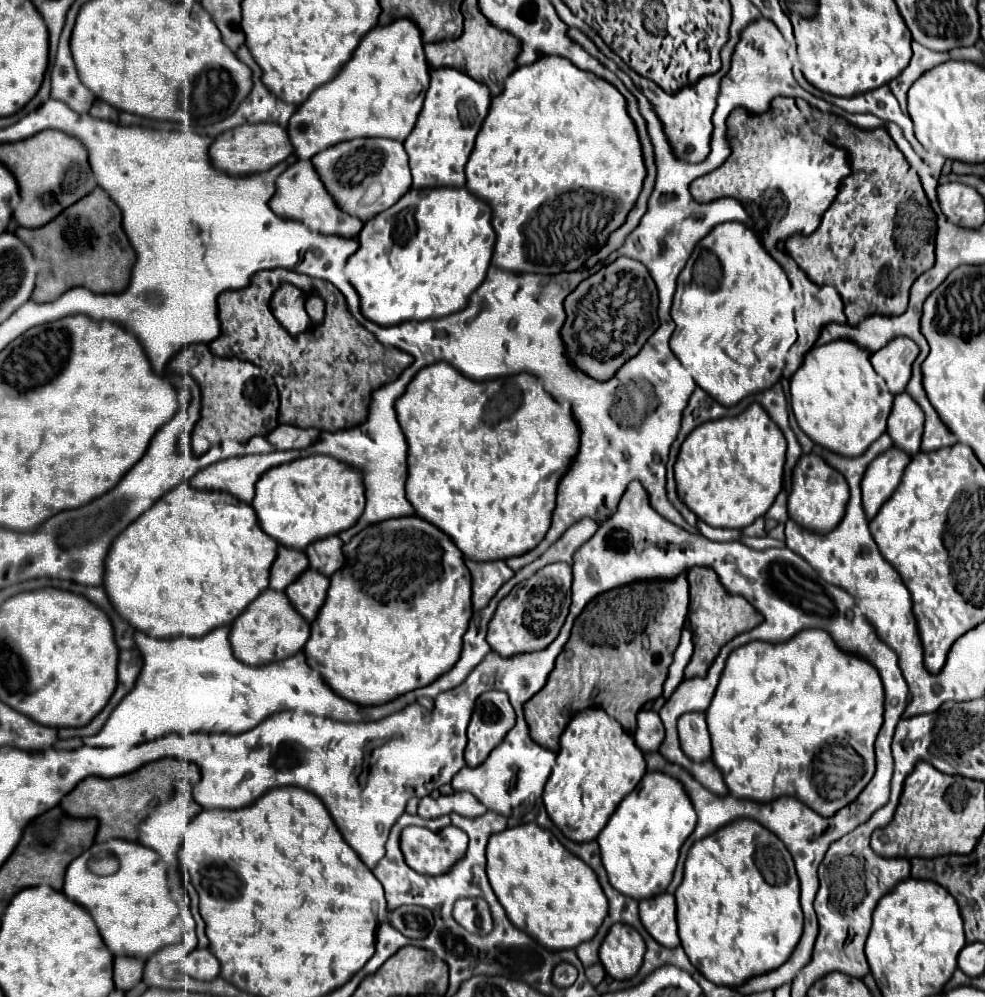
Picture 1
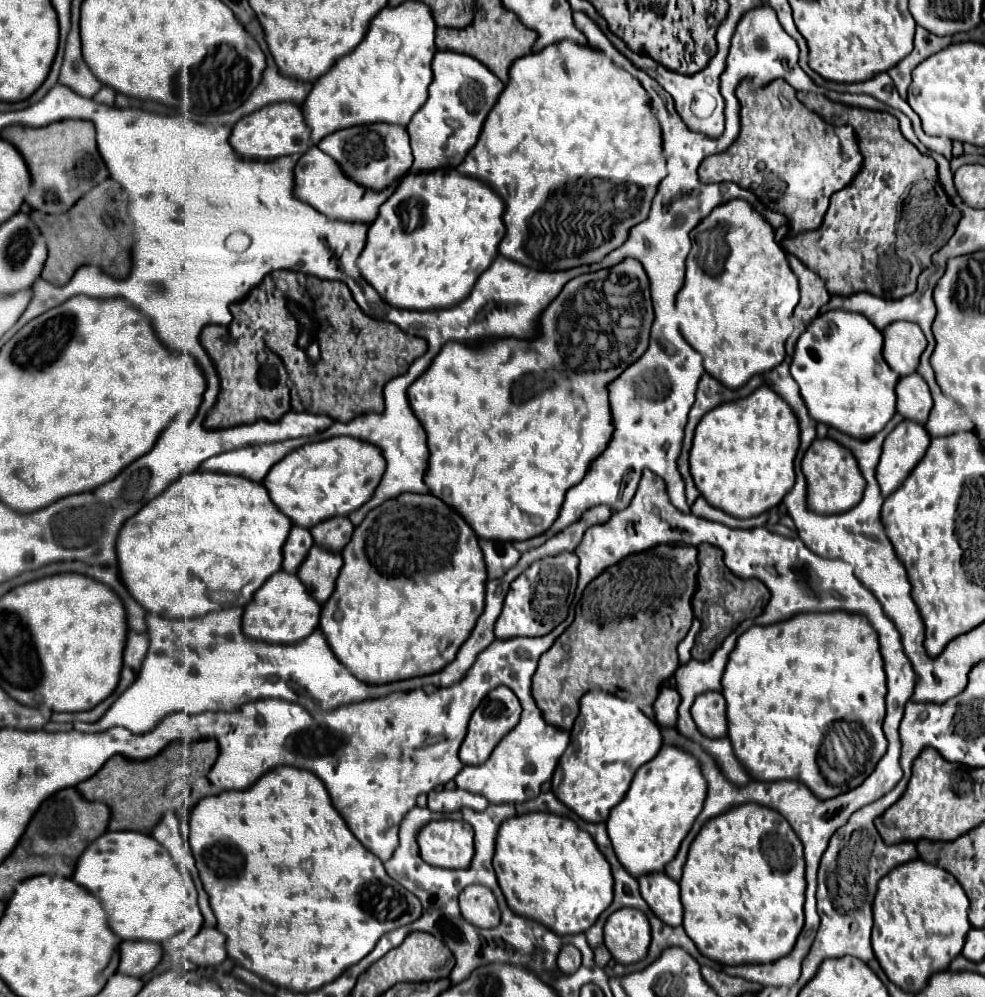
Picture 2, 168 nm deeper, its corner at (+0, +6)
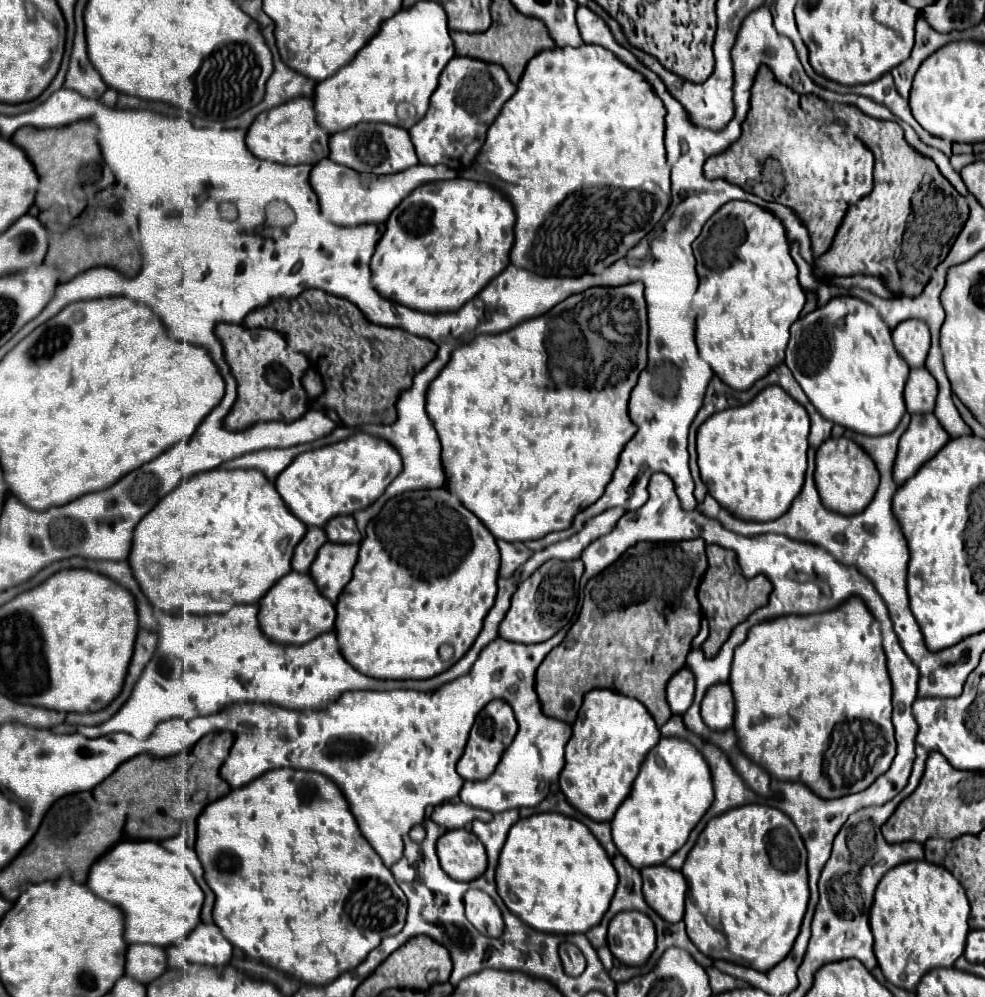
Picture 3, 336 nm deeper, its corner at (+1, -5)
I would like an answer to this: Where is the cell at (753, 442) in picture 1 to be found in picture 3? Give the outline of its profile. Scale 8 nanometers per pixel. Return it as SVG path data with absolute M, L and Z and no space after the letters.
M768 386L752 402L710 416L698 428L700 478L732 516L768 522L782 516L804 484L810 420L780 386Z

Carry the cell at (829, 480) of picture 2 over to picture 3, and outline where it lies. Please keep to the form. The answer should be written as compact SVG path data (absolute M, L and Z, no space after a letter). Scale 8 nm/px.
M828 438L816 452L816 470L814 470L816 488L822 504L838 514L852 516L862 512L878 486L878 470L872 458L848 438Z

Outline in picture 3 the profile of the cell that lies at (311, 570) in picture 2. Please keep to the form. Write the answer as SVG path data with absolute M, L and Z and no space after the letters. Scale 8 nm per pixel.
M326 542L318 550L308 574L314 580L314 584L318 584L318 590L330 602L336 602L338 594L342 592L346 582L352 578L356 556L358 556L358 544Z

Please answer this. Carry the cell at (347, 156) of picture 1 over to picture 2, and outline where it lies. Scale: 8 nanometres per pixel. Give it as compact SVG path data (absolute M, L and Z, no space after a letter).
M371 123L371 125L347 127L347 129L341 129L323 137L323 141L319 141L317 147L323 153L331 155L349 177L353 177L357 183L371 187L371 189L389 187L395 179L405 175L413 165L409 133L401 125Z

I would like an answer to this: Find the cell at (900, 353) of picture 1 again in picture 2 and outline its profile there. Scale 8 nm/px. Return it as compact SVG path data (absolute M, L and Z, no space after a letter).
M895 321L883 329L883 337L883 355L887 357L891 369L895 369L899 375L915 373L919 357L927 347L921 327L911 321Z

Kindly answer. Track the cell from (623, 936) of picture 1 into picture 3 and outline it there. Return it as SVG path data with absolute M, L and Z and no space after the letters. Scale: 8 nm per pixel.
M636 910L616 914L608 926L608 948L620 964L642 966L656 948L652 920Z

